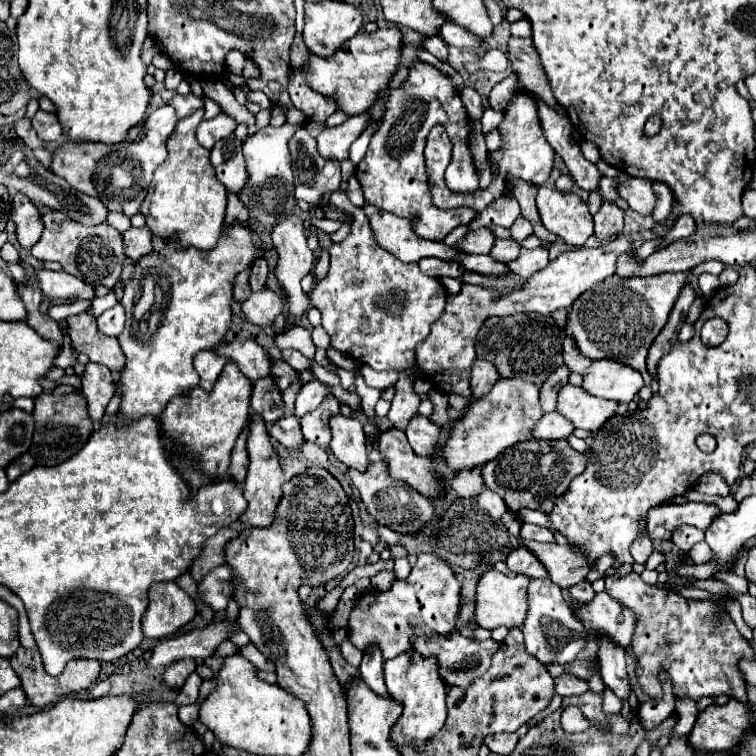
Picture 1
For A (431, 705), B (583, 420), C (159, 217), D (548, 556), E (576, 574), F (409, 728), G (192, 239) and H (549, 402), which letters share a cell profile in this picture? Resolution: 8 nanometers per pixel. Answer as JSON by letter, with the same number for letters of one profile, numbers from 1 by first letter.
{"A":1,"B":2,"C":3,"D":4,"E":4,"F":1,"G":3,"H":5}

